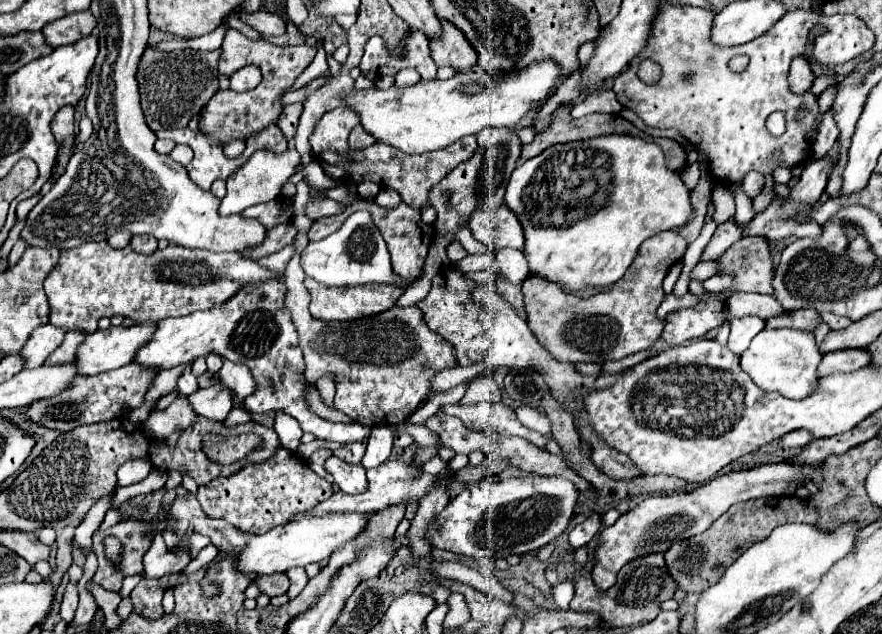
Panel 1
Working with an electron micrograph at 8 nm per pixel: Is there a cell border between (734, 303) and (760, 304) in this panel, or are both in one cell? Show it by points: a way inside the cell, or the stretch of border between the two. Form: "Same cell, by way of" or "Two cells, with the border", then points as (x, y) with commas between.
Same cell, by way of (747, 304)

